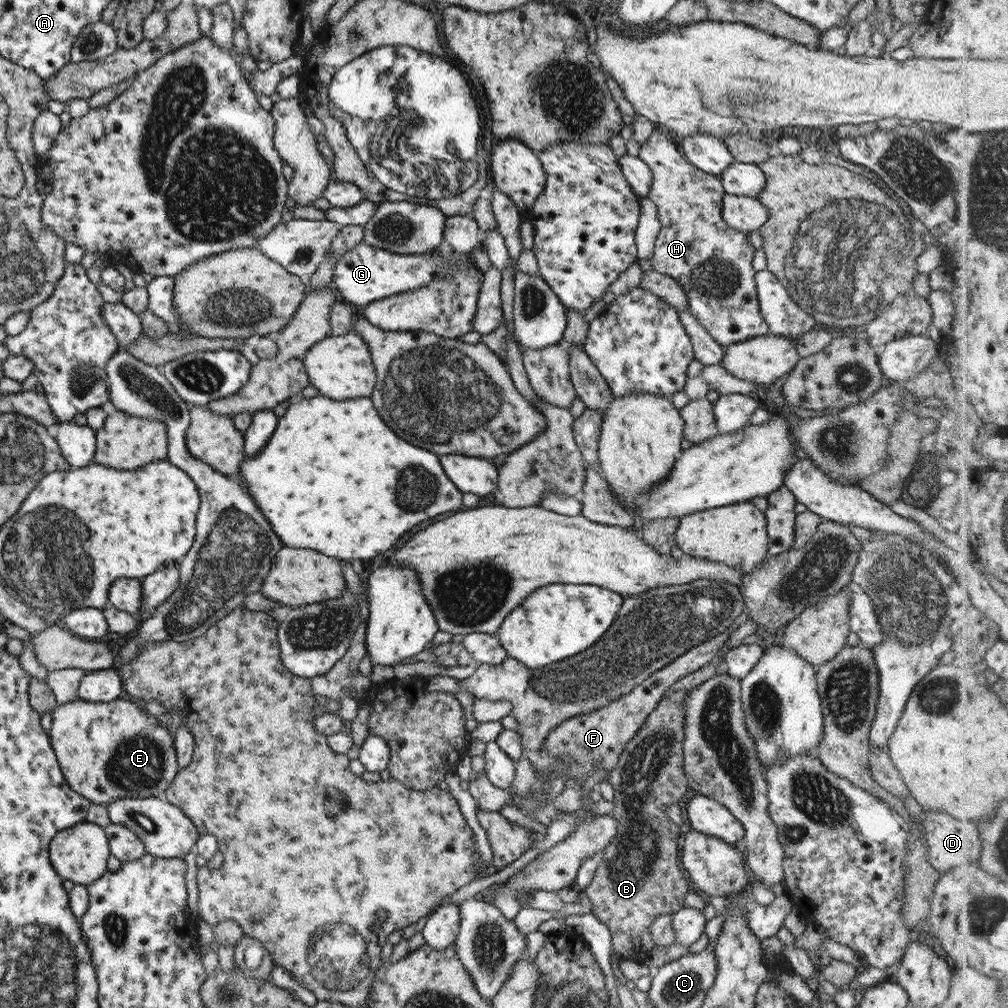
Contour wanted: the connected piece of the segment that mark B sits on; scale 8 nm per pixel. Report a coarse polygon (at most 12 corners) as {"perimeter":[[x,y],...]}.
{"perimeter":[[663,695],[607,774],[616,831],[581,894],[618,960],[689,882],[682,704]]}

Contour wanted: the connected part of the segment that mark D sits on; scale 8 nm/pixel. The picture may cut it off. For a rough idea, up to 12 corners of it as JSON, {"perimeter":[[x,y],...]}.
{"perimeter":[[927,811],[926,860],[939,874],[979,864],[973,820]]}

